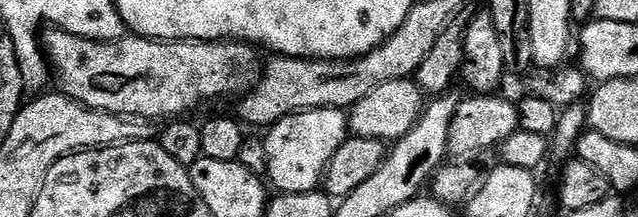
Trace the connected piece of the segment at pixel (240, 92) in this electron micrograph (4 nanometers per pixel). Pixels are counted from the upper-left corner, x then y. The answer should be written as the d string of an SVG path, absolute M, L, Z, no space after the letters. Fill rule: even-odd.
M49 28L46 31L46 34L45 31L43 34L43 54L55 79L55 86L57 82L56 89L92 110L120 114L127 118L169 120L174 116L188 115L185 113L195 109L200 102L213 102L216 98L237 100L260 82L263 73L263 58L256 54L258 51L250 43L240 40L167 42L126 36L118 38L115 42L93 42L66 30Z

